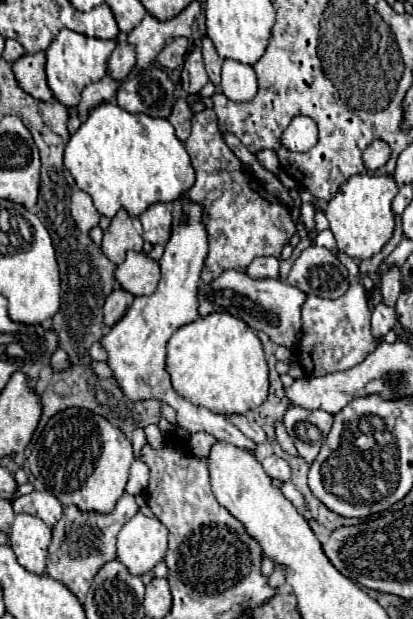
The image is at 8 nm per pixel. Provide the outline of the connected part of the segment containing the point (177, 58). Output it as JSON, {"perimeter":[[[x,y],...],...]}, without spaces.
{"perimeter":[[[179,37],[179,39],[173,39],[171,43],[167,43],[161,53],[157,55],[157,63],[165,69],[177,69],[183,65],[185,61],[185,53],[187,53],[187,45],[189,41],[185,37]]]}

